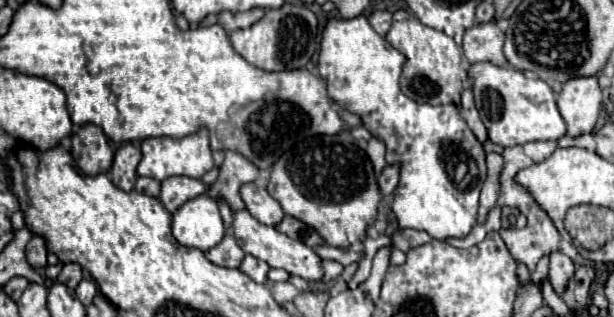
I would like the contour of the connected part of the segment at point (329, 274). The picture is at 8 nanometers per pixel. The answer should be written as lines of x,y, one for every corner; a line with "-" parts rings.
322,260
324,262
324,278
322,282
330,282
330,280
336,280
340,274
342,274
342,264
336,262
336,260

